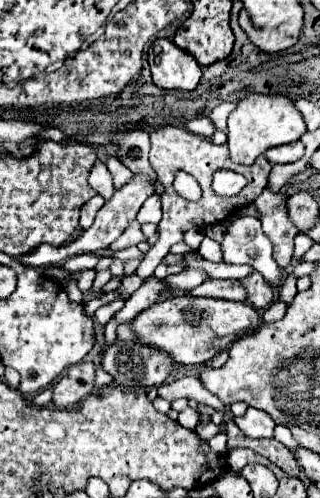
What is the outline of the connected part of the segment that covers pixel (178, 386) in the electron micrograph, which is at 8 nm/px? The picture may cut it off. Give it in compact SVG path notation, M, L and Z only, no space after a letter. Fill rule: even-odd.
M180 378L180 380L174 380L170 384L162 384L158 388L158 396L160 398L166 398L168 402L176 400L176 398L194 398L196 402L202 402L202 404L210 404L216 411L212 416L211 420L217 426L223 424L224 417L224 404L214 396L210 394L202 382L198 378Z

